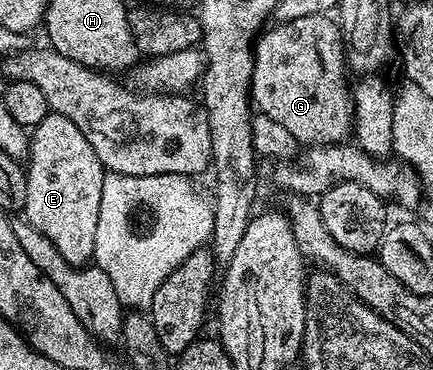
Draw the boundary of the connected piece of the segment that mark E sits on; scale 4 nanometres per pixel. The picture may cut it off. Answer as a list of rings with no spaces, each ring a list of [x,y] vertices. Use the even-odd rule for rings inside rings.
[[[50,113],[29,134],[27,187],[21,214],[37,232],[57,244],[57,252],[74,266],[86,266],[95,257],[97,215],[101,213],[101,184],[105,173],[93,144],[69,116]]]

